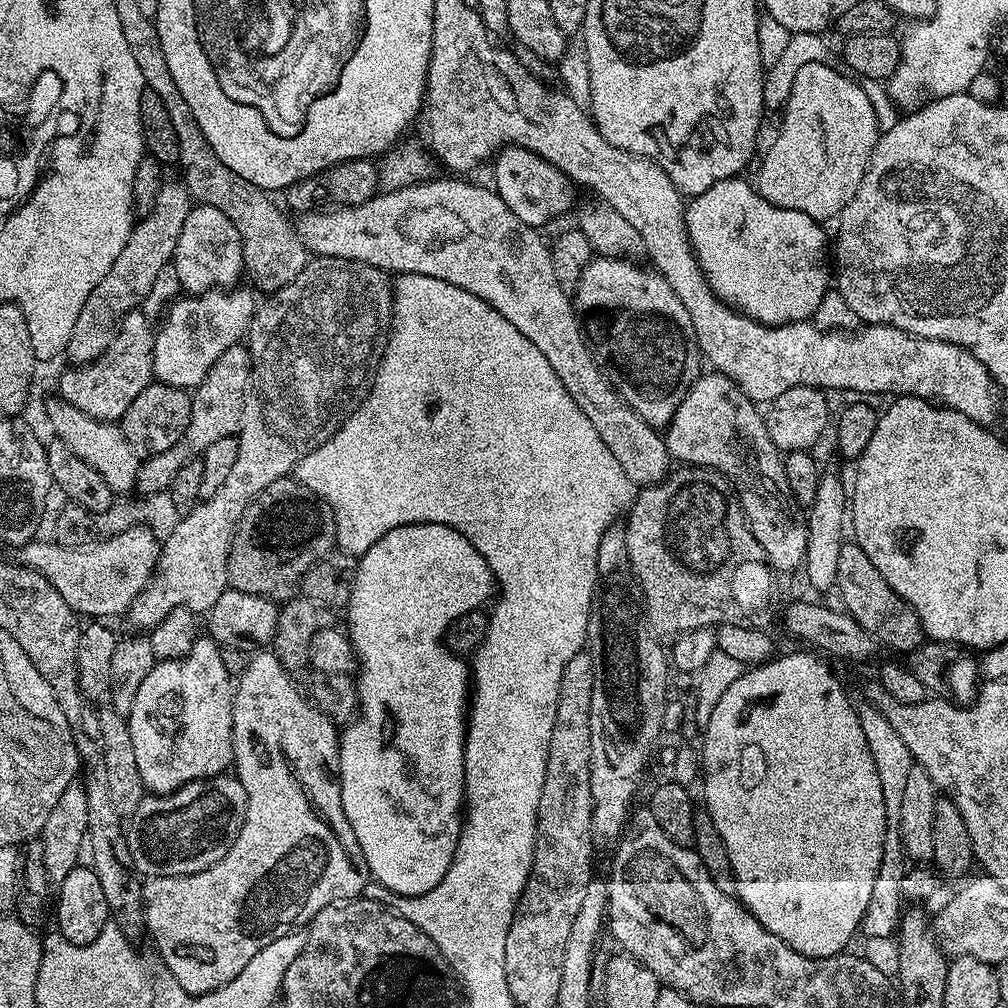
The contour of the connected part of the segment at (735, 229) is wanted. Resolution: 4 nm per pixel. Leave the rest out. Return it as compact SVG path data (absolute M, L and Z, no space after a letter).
M744 178L714 182L710 190L687 201L684 222L688 240L706 282L712 293L730 308L759 324L793 324L799 320L811 321L824 295L830 291L828 264L824 259L830 252L824 249L824 232L821 221L798 210L786 210L770 203Z

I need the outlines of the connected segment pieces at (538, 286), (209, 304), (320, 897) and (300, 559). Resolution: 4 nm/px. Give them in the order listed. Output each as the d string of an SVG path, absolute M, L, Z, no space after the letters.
M468 178L428 179L407 184L404 188L377 191L369 200L353 208L336 206L331 210L301 212L294 220L298 238L313 257L350 258L381 268L385 274L422 274L430 278L442 278L442 282L450 282L482 298L482 302L498 310L498 314L502 314L502 318L506 318L516 332L522 333L532 347L542 350L546 362L550 362L550 370L554 370L562 386L566 386L566 394L570 394L578 410L590 418L594 430L598 430L598 438L606 442L606 450L618 458L618 466L626 470L633 484L647 486L664 479L670 471L670 457L664 437L645 420L638 418L638 414L630 410L628 403L604 379L602 370L588 352L573 301L569 293L568 296L564 293L567 292L565 285L560 284L554 274L550 248L546 240L544 244L539 236L541 233L522 222L522 218L518 218L518 214L514 214L514 210L502 202L500 193L491 187L488 189L480 184L471 184L464 180Z
M240 287L184 294L168 304L154 332L152 374L159 383L195 390L206 378L210 366L214 366L214 362L218 362L230 346L245 339L248 326L256 314L258 299L251 287Z
M264 650L256 656L244 668L240 680L235 681L234 695L232 697L232 759L234 761L234 775L242 782L242 790L246 790L246 818L242 822L242 830L238 830L238 838L226 850L226 854L212 868L207 868L194 874L185 876L154 876L145 879L142 884L144 895L143 927L148 928L160 956L164 959L163 967L171 979L180 983L180 988L186 990L190 996L201 996L207 992L218 990L226 982L233 980L238 974L242 974L246 962L258 954L274 938L282 938L282 934L303 929L322 910L322 906L330 906L330 902L339 900L354 900L363 893L364 887L370 882L366 858L362 854L362 846L358 846L358 838L354 838L354 830L350 830L350 822L342 810L342 798L340 797L340 785L333 774L340 771L340 741L338 739L337 725L328 717L320 713L315 704L309 702L302 693L296 689L296 680L290 675L283 663L271 651Z
M295 478L270 482L236 524L228 555L228 583L239 592L287 602L297 595L304 575L336 547L334 514L321 496Z

